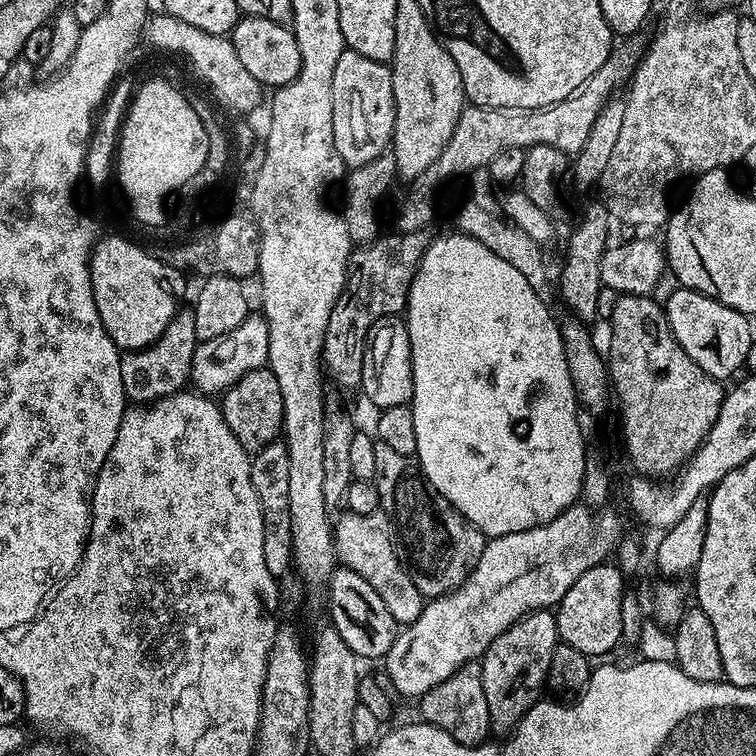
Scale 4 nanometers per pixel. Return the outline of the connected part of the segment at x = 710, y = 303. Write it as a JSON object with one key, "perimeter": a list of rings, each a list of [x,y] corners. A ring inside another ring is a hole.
{"perimeter":[[[677,287],[675,291],[662,304],[674,338],[707,375],[712,375],[721,382],[727,381],[727,376],[734,375],[748,363],[750,342],[754,338],[753,321],[738,310],[701,292],[681,287]]]}

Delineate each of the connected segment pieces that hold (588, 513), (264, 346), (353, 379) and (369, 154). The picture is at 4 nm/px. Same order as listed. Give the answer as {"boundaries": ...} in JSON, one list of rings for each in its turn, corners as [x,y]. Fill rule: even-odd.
{"boundaries":[[[[577,502],[567,508],[558,518],[549,524],[543,524],[530,530],[522,530],[518,534],[502,534],[493,536],[484,545],[482,558],[474,566],[474,570],[459,586],[445,596],[431,597],[425,603],[422,614],[413,624],[407,625],[397,635],[383,659],[382,666],[392,678],[398,692],[404,698],[419,698],[427,694],[434,686],[446,682],[450,674],[454,674],[464,664],[479,661],[485,650],[512,624],[516,624],[531,612],[551,609],[560,603],[560,599],[586,574],[588,568],[605,563],[617,550],[622,540],[620,520],[609,510],[593,510],[583,502]]],[[[249,314],[241,324],[234,326],[234,330],[230,330],[230,334],[197,343],[192,359],[191,387],[201,394],[227,392],[231,384],[238,382],[238,378],[242,378],[250,370],[258,370],[267,365],[269,346],[268,323],[263,315]]],[[[417,230],[400,232],[396,236],[381,235],[379,238],[357,247],[348,261],[348,277],[340,297],[330,310],[330,322],[324,335],[322,368],[336,384],[344,388],[356,388],[360,383],[364,349],[372,323],[383,316],[400,314],[408,303],[408,291],[416,277],[416,268],[432,243],[433,233]]],[[[345,50],[334,66],[332,83],[332,121],[334,146],[349,169],[362,166],[385,155],[392,143],[396,103],[392,70],[385,61],[362,58],[362,54]]]]}

